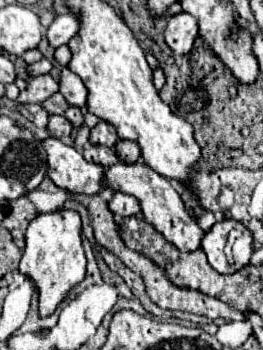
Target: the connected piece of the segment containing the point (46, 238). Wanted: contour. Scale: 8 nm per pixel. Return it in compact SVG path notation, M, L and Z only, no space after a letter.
M53 210L37 214L25 234L27 246L19 264L21 274L29 276L39 292L39 314L49 316L69 290L85 278L85 252L81 244L81 216L75 210Z

